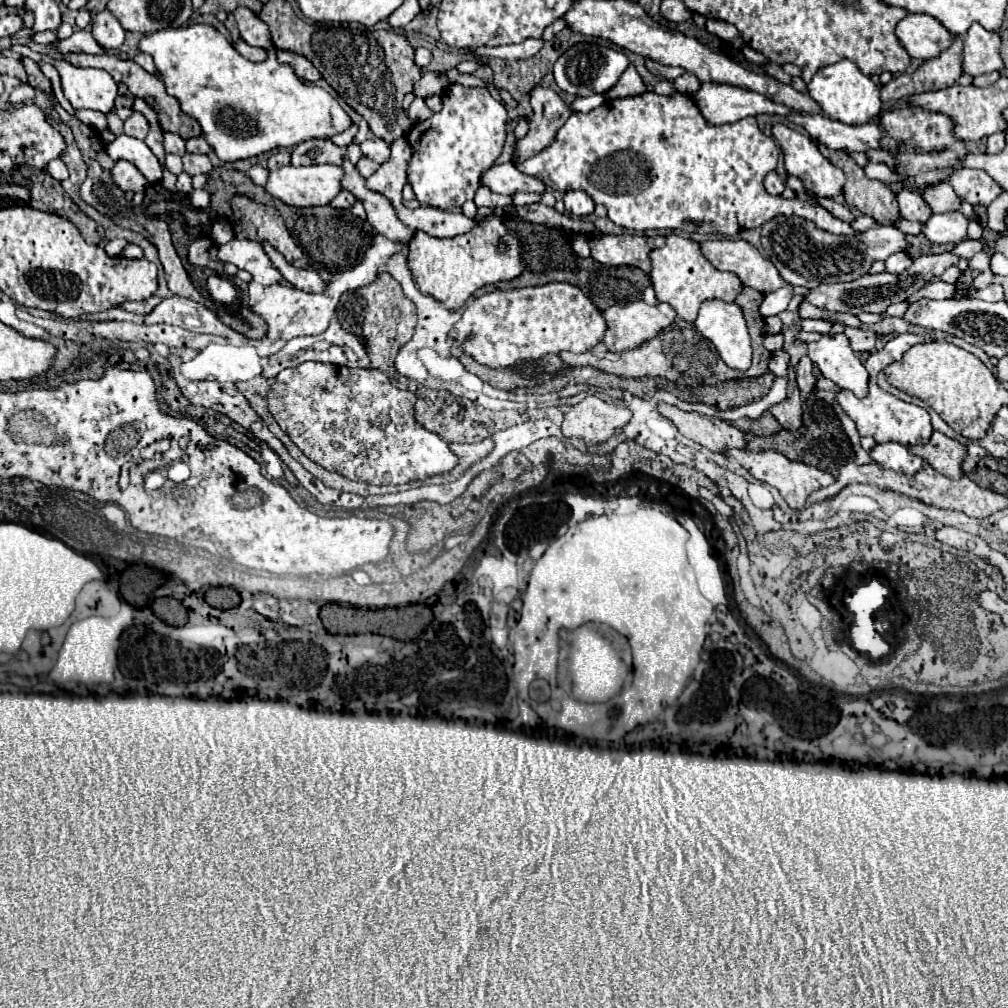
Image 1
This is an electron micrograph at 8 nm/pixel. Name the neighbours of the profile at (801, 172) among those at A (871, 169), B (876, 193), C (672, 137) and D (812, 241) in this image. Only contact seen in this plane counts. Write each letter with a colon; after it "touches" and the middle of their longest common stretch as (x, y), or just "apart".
A: apart
B: touches (841, 169)
C: touches (777, 144)
D: apart

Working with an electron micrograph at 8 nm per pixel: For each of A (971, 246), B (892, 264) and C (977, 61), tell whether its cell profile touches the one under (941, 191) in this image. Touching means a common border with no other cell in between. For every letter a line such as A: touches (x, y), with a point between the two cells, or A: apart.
A: apart
B: apart
C: apart

